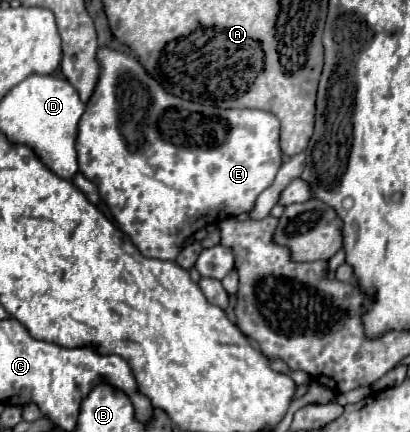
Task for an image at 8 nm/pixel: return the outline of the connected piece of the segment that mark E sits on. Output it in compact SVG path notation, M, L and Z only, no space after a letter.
M99 48L97 50L97 62L99 62L99 80L95 84L93 96L87 102L87 108L79 120L77 128L77 140L75 140L75 150L77 150L77 162L79 162L79 172L91 180L99 188L101 200L107 204L111 216L117 220L119 230L131 238L131 242L137 246L137 250L143 256L151 258L161 258L161 260L175 260L179 254L179 246L183 240L193 236L199 228L209 226L213 222L221 222L233 216L239 216L243 212L249 212L255 206L257 196L271 186L275 180L277 170L281 168L281 148L279 148L279 120L271 112L263 110L223 110L217 106L205 106L197 102L189 102L183 98L177 98L169 94L139 62L135 54L129 52L119 52L111 48Z

